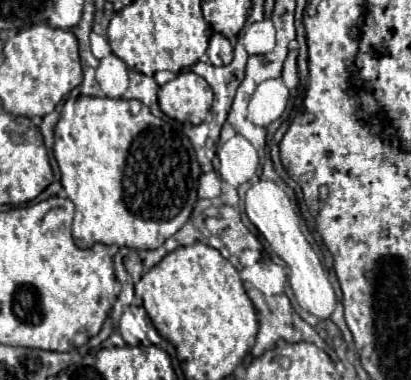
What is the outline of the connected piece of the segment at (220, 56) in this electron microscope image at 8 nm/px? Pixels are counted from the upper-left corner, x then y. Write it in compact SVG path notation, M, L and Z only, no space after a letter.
M213 32L213 36L209 38L209 48L207 48L207 58L213 66L225 66L233 60L233 46L231 42L219 34Z

